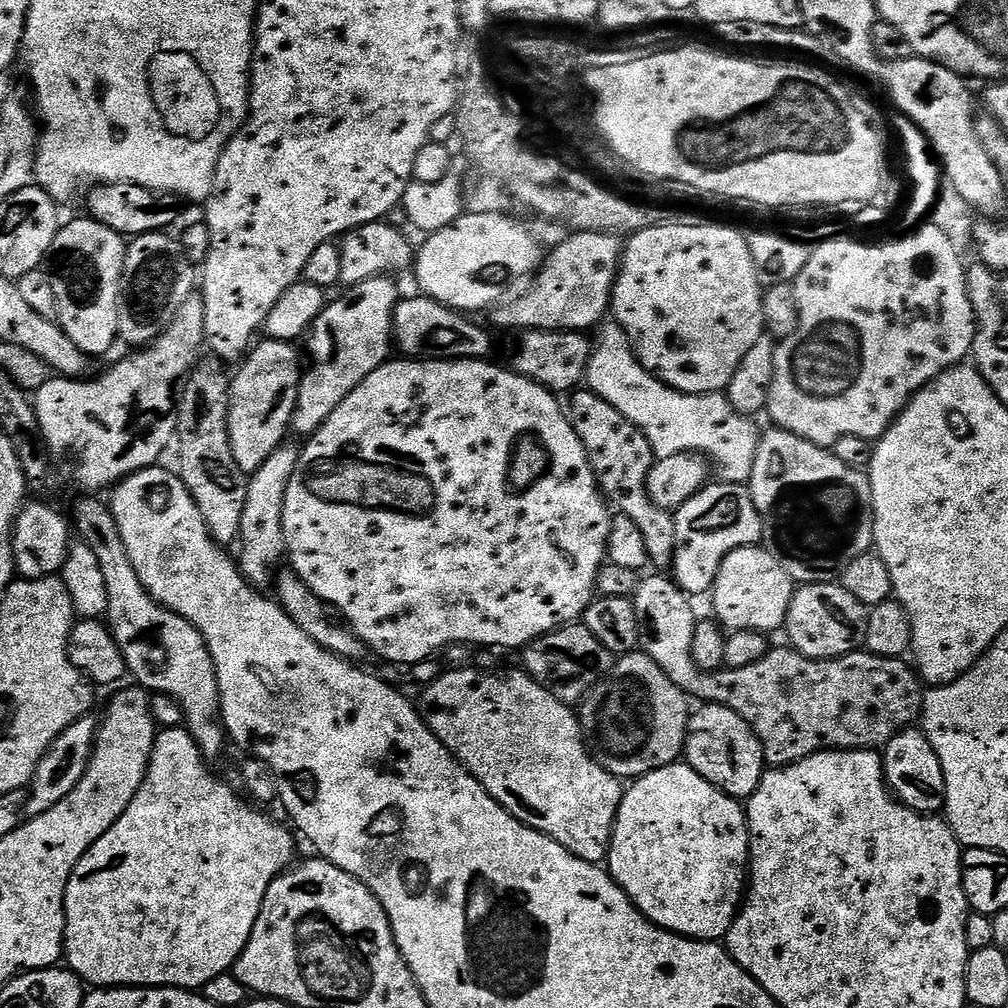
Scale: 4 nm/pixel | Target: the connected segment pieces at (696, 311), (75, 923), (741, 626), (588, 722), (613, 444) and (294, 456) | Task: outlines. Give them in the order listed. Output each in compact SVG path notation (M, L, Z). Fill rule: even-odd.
M694 222L690 226L678 226L677 224L659 224L650 230L631 233L624 244L624 254L620 261L620 270L616 273L616 285L612 287L611 315L615 323L628 336L632 344L632 350L636 354L640 365L651 372L652 375L673 388L675 392L685 392L691 396L705 396L711 392L723 393L728 387L730 378L738 370L742 358L746 358L750 346L758 342L765 335L764 327L764 292L758 282L758 274L754 270L754 262L750 258L750 246L745 233L736 228L727 228L724 224L700 224Z
M187 727L160 728L157 731L154 750L148 763L148 773L138 794L134 794L134 802L130 802L122 818L118 818L118 822L114 822L114 826L110 826L110 830L106 830L106 834L102 834L102 838L98 838L98 842L90 846L88 853L72 871L64 899L66 926L64 927L63 959L67 967L89 985L99 986L101 989L139 986L203 990L206 982L218 978L218 974L226 974L235 969L242 950L246 950L246 942L250 942L250 934L262 910L266 890L270 890L270 882L274 882L274 878L278 878L283 872L293 867L297 859L295 858L297 837L291 831L288 833L278 821L263 816L260 813L263 811L259 807L241 798L227 782L223 779L220 781L208 768L211 768L209 761L205 760L204 755L200 753L200 747L196 745L196 740L190 735Z
M762 546L739 548L720 564L710 599L715 619L732 632L780 632L790 610L794 581Z
M637 650L635 652L623 653L623 655L613 663L607 676L596 683L596 685L588 691L587 696L579 701L578 719L580 722L580 733L584 735L584 747L591 752L592 759L602 765L611 776L619 776L621 778L639 778L659 768L665 768L667 764L675 764L681 759L684 751L684 740L688 737L688 722L690 719L690 707L688 708L688 703L690 703L688 693L681 690L678 686L674 686L674 682L670 682L670 678L666 678L666 674L662 674L660 667L656 665L645 652Z
M578 390L570 399L569 417L587 452L596 483L606 502L638 527L646 545L649 563L658 570L669 569L676 548L676 523L675 517L667 509L655 507L649 498L649 472L656 461L649 440L624 415L593 392Z
M285 442L273 450L270 458L266 458L266 462L258 466L258 470L248 476L246 502L242 506L242 526L238 537L238 567L248 583L257 590L267 589L267 584L268 587L275 585L276 578L282 571L280 563L285 563L286 560L282 514L286 490L290 486L290 478L294 478L300 453L299 447L295 448L291 442Z

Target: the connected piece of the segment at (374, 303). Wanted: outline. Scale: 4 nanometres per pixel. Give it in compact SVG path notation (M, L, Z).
M379 276L361 284L351 285L346 299L335 302L334 305L325 304L320 316L312 323L306 336L306 371L301 375L296 409L292 412L290 428L293 433L297 432L298 435L304 436L303 438L311 438L324 425L326 418L330 418L330 414L334 414L334 410L342 406L344 399L389 359L388 351L393 351L394 348L392 315L396 312L396 305L402 296L394 281L392 276Z

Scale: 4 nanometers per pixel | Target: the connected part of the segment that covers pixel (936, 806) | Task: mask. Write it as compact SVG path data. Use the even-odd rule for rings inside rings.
M909 726L903 732L897 732L882 749L884 762L884 780L892 795L925 814L940 814L944 810L946 798L946 778L942 774L942 762L938 762L938 754L934 754L934 746L930 746L930 738L919 727Z

